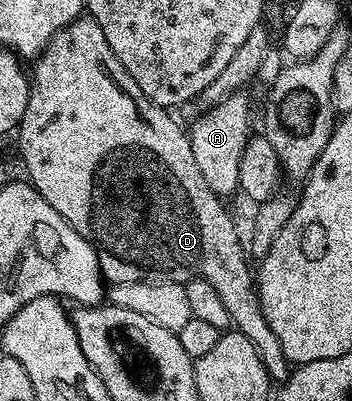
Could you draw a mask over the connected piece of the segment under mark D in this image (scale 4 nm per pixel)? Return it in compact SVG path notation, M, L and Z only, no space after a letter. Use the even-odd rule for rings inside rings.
M81 16L74 19L66 28L62 28L46 44L46 48L41 52L39 58L35 59L33 70L30 70L30 89L28 91L28 103L26 112L22 116L18 127L20 134L20 158L24 161L24 166L28 169L27 177L30 179L32 187L43 196L46 204L74 228L92 246L96 247L100 274L103 275L105 283L108 284L138 284L139 282L178 282L185 284L192 278L201 278L210 282L211 287L218 292L219 299L226 306L226 312L231 318L231 325L258 348L258 356L262 360L273 383L283 384L287 382L290 373L290 363L286 355L282 352L282 344L278 344L278 336L274 336L274 331L270 324L266 324L266 316L262 312L260 297L256 292L253 267L248 267L250 263L249 255L246 253L245 243L240 243L240 234L236 231L236 222L228 215L228 210L223 206L221 199L206 184L202 177L202 171L198 168L198 163L194 161L194 148L190 148L188 130L180 127L171 118L169 111L163 106L156 106L134 84L130 72L122 68L118 56L110 52L110 44L106 44L106 35L102 28L91 16Z

